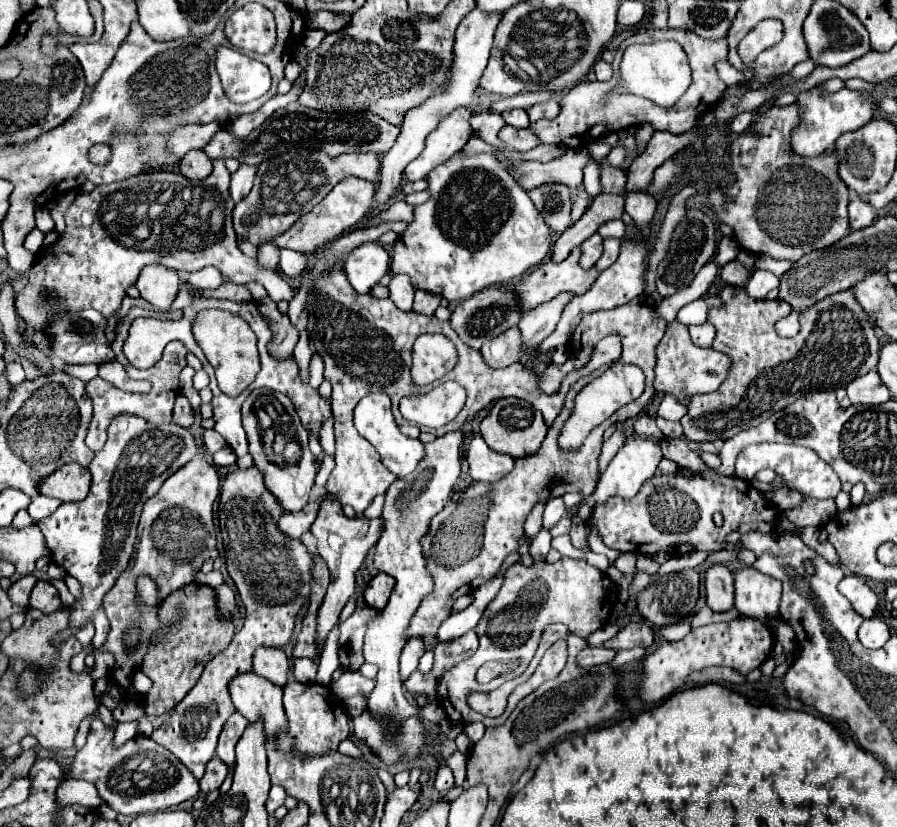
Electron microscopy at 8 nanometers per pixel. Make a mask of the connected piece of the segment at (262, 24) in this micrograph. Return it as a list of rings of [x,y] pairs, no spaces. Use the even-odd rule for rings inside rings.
[[[245,4],[231,14],[225,24],[225,34],[237,48],[267,54],[275,46],[273,14],[261,4]]]

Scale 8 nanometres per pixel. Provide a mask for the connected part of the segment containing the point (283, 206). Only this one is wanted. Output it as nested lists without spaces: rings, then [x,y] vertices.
[[[289,152],[289,156],[271,158],[257,168],[253,190],[233,210],[233,228],[237,238],[259,246],[267,238],[283,234],[303,214],[311,212],[313,206],[317,206],[343,178],[355,176],[377,184],[379,168],[379,156],[373,152],[341,154],[337,158],[329,158],[325,152]]]

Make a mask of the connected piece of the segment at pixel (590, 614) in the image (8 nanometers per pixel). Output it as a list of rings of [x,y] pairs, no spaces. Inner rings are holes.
[[[561,558],[555,564],[547,562],[537,562],[533,568],[525,568],[521,564],[513,564],[503,578],[503,586],[499,594],[489,602],[485,608],[479,624],[475,626],[475,632],[479,636],[479,648],[477,652],[469,658],[457,664],[455,668],[447,670],[441,684],[439,684],[439,702],[447,712],[447,718],[459,724],[469,724],[469,722],[483,722],[485,726],[501,726],[507,716],[511,715],[513,704],[506,707],[505,712],[497,718],[487,718],[469,708],[467,696],[474,692],[489,692],[497,686],[501,686],[507,680],[513,680],[519,676],[531,662],[541,634],[545,626],[549,624],[565,624],[571,634],[587,638],[595,630],[599,630],[611,616],[611,602],[613,596],[605,588],[605,572],[601,572],[595,566],[589,566],[585,560],[571,560],[571,558]],[[489,660],[497,662],[509,662],[509,660],[519,660],[517,670],[505,672],[505,676],[499,676],[497,680],[489,684],[479,684],[476,681],[475,673]]]

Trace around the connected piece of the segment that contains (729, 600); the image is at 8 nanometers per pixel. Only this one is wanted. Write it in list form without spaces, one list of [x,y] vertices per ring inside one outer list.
[[[715,564],[705,572],[707,606],[713,612],[725,612],[733,608],[733,574],[727,566]]]

